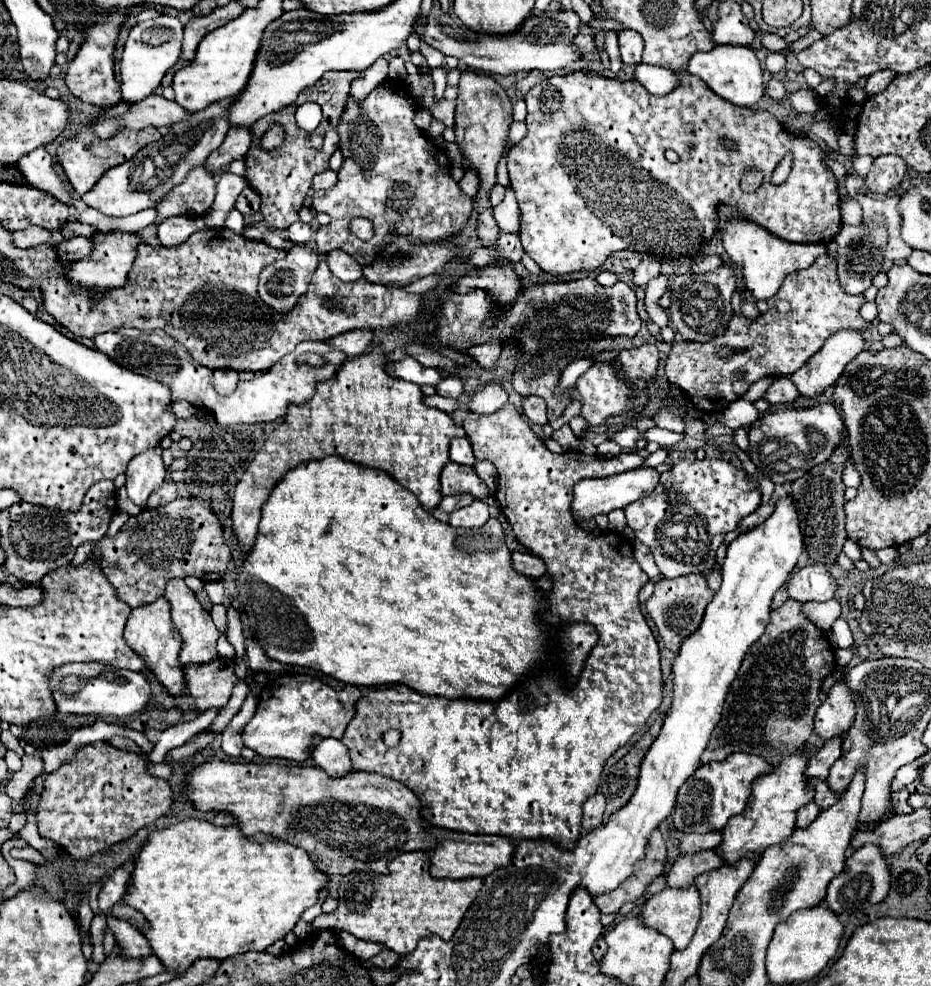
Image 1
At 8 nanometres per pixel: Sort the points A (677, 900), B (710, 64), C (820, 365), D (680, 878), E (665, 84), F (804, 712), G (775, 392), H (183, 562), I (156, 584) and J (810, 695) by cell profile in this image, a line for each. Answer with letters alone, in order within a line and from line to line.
A
B
C
D
E
F J
G
H I

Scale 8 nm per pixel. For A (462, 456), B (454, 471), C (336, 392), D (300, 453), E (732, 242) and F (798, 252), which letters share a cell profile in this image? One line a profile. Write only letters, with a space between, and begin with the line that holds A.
A
B
C D
E F

